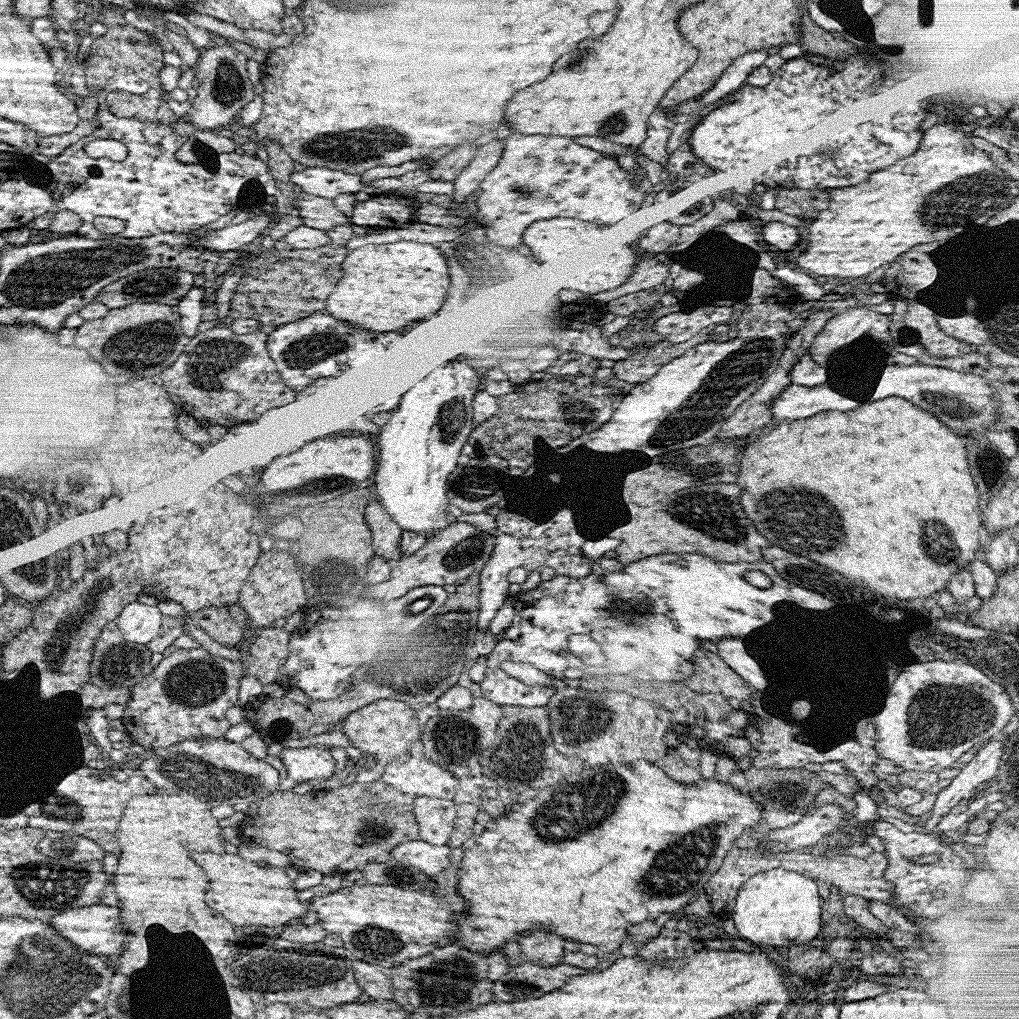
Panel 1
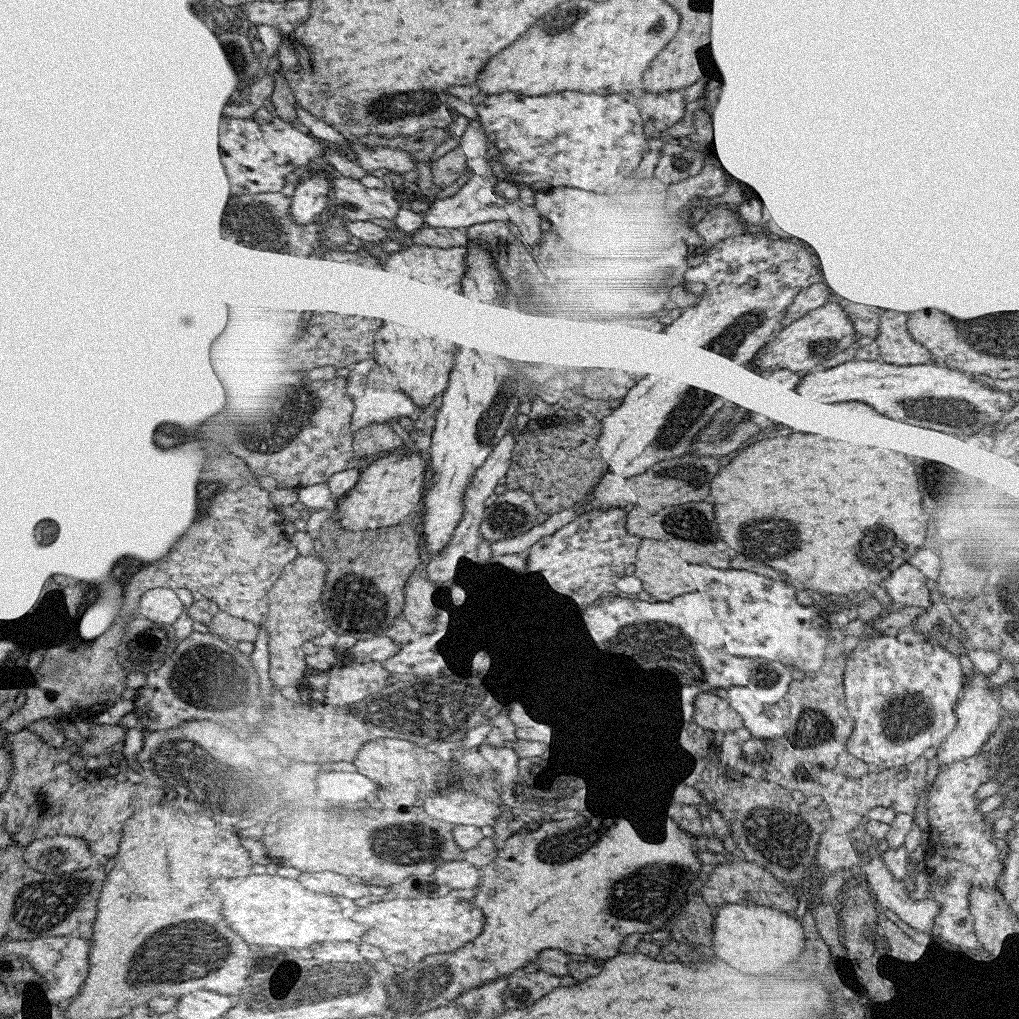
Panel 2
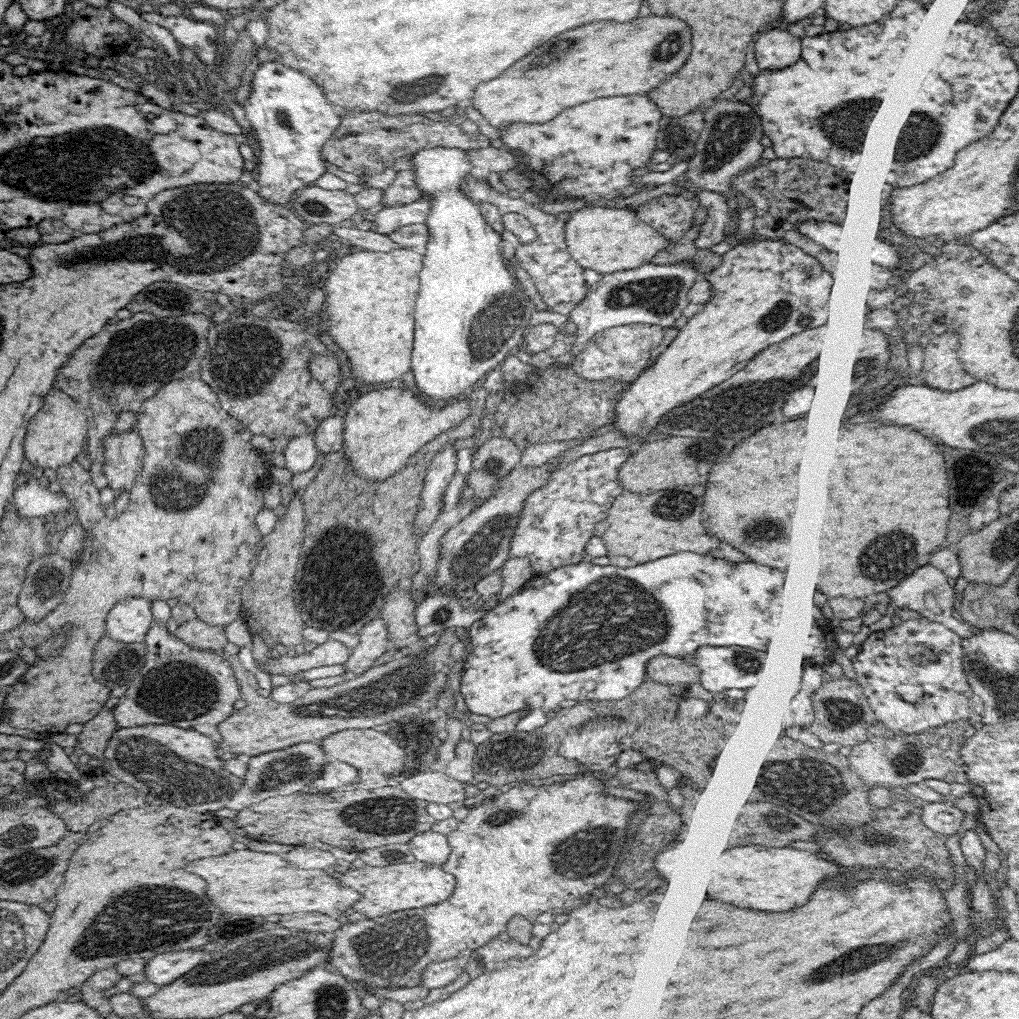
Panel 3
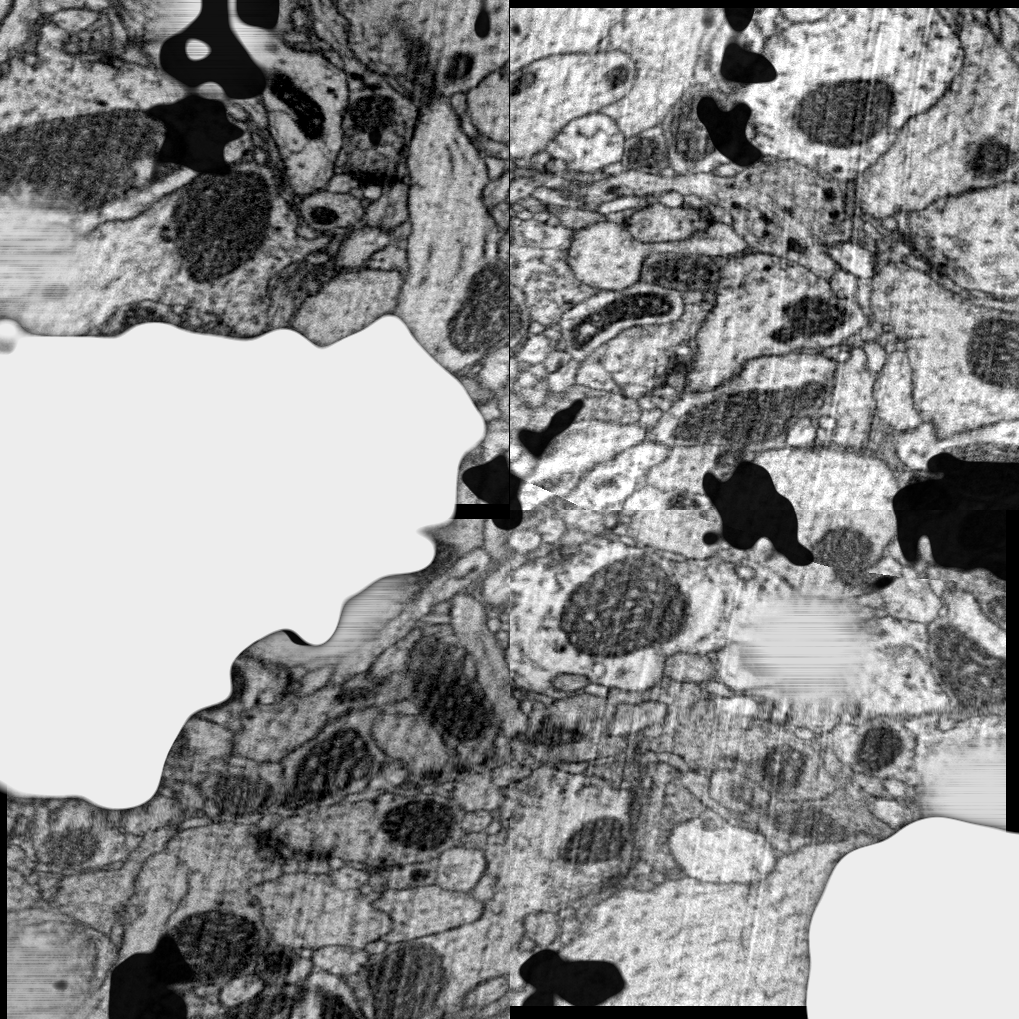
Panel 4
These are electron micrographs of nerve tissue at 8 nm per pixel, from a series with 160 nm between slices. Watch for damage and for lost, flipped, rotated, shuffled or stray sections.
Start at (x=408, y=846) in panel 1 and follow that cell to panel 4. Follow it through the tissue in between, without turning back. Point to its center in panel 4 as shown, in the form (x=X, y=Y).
(x=460, y=869)

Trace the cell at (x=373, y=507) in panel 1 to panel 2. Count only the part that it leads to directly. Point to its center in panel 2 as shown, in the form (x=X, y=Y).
(x=421, y=598)

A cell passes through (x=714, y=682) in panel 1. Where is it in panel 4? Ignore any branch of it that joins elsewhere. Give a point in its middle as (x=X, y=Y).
(x=682, y=667)

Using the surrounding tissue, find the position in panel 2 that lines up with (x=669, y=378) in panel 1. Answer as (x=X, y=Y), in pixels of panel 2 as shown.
(x=643, y=395)

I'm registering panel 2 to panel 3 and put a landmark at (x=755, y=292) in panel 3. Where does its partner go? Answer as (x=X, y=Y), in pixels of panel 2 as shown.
(x=739, y=286)

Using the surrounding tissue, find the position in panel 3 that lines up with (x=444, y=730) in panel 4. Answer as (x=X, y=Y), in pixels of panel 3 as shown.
(x=399, y=742)

